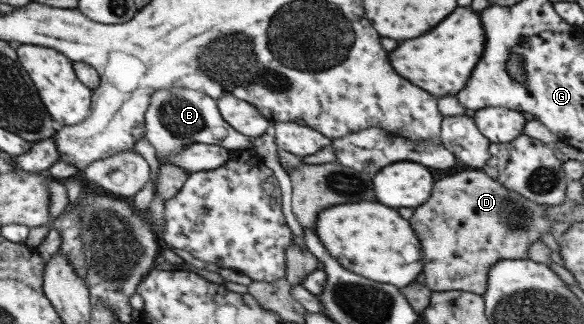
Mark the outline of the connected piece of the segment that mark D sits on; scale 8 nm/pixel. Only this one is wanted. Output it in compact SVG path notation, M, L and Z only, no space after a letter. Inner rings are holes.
M467 169L462 172L451 174L450 176L445 176L444 178L441 178L441 180L435 180L429 198L427 198L424 204L417 206L417 208L415 208L415 212L413 212L413 216L409 218L409 224L411 224L411 228L413 228L413 232L415 232L415 236L417 236L417 238L421 238L421 254L423 256L423 268L421 272L422 283L430 292L465 291L482 296L483 292L485 292L485 288L487 288L487 273L489 267L495 261L527 259L528 246L533 243L542 243L539 241L539 236L541 236L541 234L550 233L549 230L551 226L556 224L557 221L551 221L551 219L547 219L547 217L545 217L547 208L549 207L545 205L537 205L534 202L527 200L520 194L509 191L509 189L505 189L503 185L499 185L497 181L491 179L491 177L487 177L481 170Z

